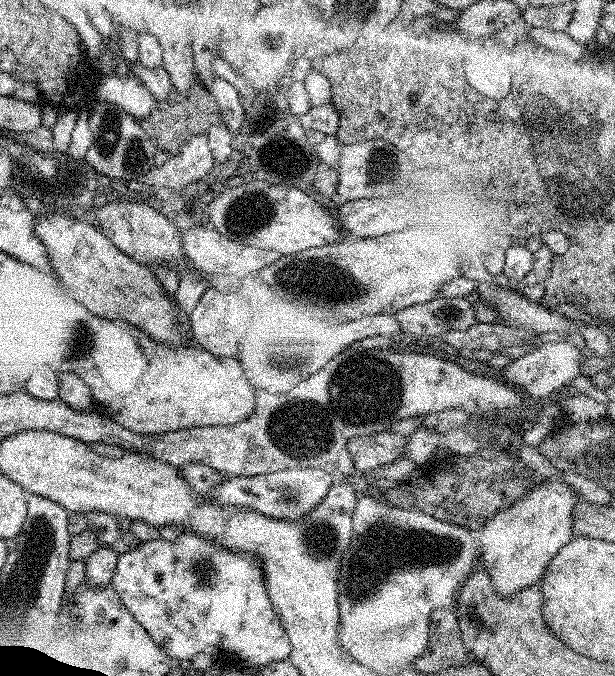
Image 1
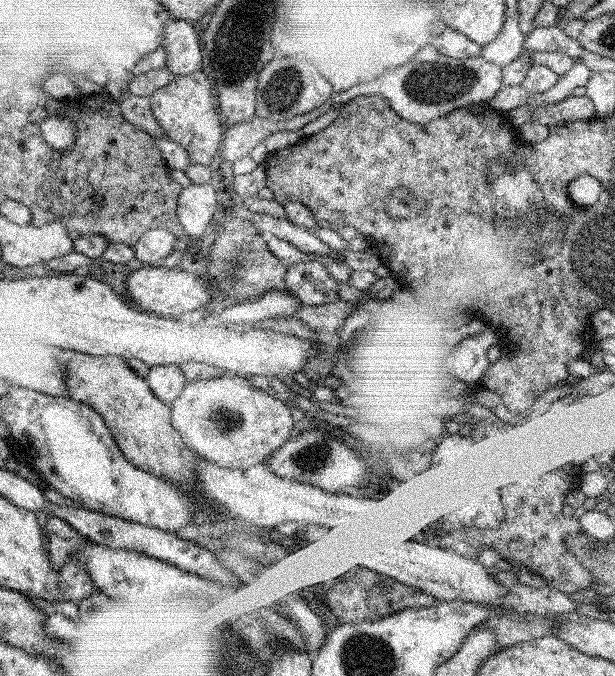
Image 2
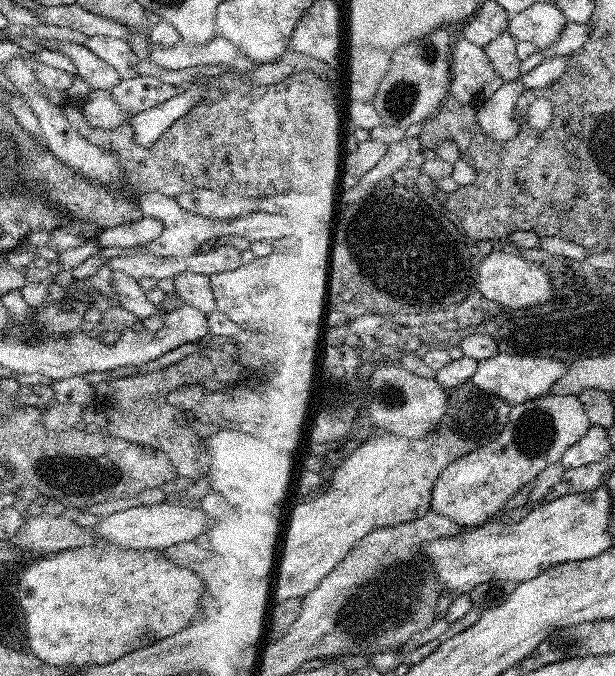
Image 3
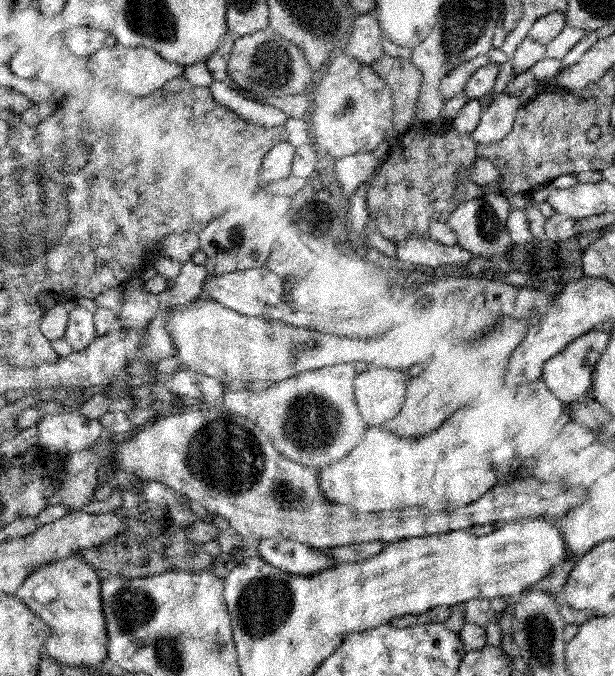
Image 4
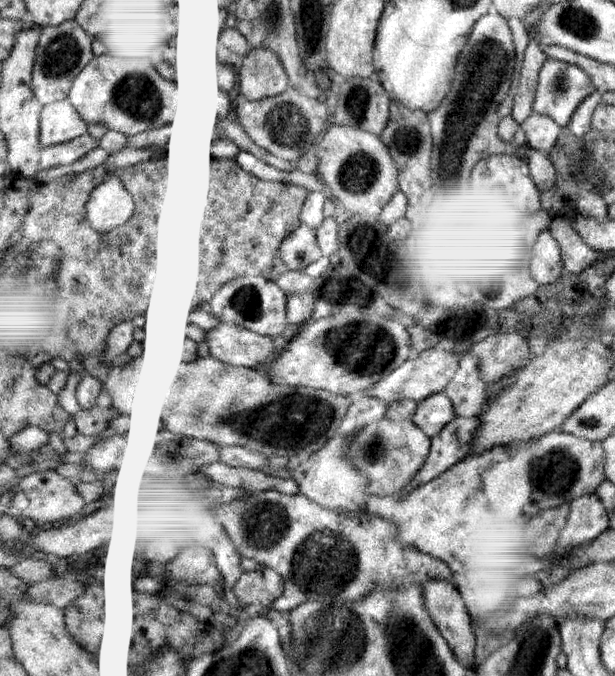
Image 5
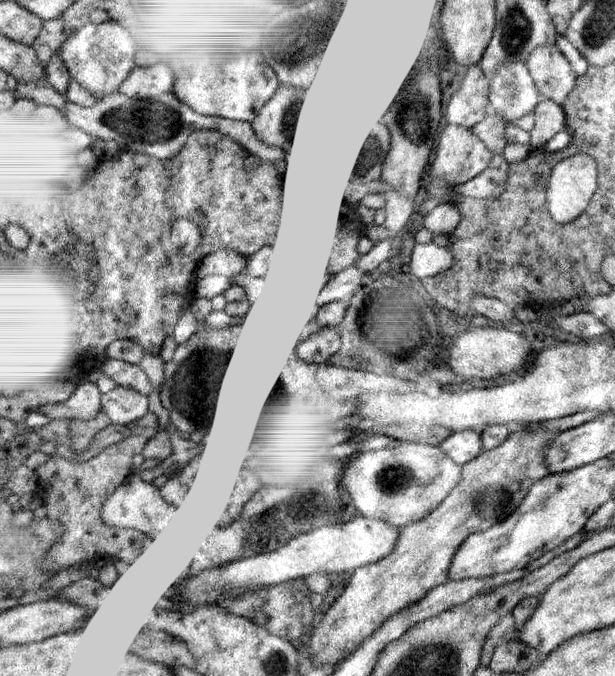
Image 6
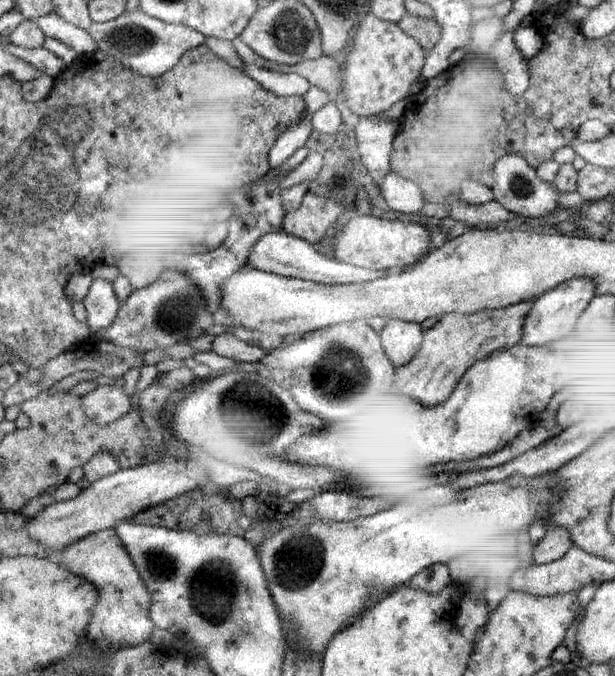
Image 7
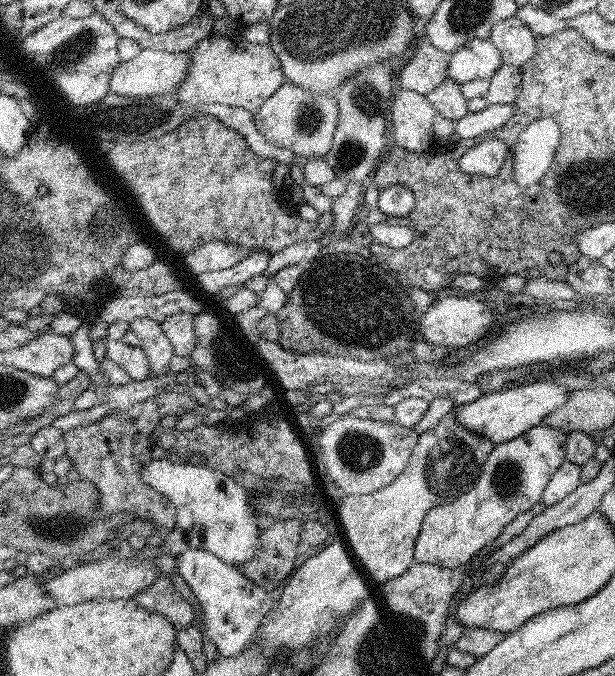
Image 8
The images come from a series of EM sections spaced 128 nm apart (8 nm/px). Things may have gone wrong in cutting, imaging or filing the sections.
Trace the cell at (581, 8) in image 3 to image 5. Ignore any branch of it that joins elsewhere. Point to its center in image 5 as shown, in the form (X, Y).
(466, 129)

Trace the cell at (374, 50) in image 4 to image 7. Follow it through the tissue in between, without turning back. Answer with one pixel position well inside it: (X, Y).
(389, 1)

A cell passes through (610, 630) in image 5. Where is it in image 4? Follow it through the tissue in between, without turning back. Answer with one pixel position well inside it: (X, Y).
(598, 586)

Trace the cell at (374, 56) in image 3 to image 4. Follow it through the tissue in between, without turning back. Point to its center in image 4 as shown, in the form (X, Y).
(265, 62)

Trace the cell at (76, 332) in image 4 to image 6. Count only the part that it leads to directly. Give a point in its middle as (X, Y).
(124, 406)

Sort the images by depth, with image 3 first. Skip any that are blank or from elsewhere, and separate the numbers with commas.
3, 8, 6, 2, 7, 4, 1, 5

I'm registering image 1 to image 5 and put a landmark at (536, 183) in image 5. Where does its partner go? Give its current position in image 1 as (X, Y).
(90, 49)

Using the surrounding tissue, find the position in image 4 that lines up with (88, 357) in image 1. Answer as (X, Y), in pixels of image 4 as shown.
(505, 436)

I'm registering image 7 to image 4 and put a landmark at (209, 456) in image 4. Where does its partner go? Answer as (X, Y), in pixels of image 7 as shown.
(235, 412)

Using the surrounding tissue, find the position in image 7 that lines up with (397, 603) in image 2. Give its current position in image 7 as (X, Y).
(189, 520)

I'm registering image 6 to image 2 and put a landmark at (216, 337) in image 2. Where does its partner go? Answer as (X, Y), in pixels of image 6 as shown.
(410, 395)

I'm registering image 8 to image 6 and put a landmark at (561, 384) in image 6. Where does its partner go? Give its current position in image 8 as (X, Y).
(505, 341)

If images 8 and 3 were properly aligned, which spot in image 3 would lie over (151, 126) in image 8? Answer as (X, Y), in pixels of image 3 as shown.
(248, 62)

